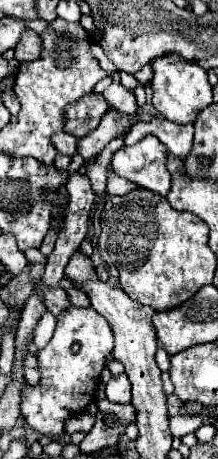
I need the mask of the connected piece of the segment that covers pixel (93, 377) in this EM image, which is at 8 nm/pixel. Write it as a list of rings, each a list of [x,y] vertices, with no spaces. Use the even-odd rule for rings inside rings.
[[[71,307],[57,317],[57,327],[53,339],[39,349],[39,383],[33,387],[25,383],[21,393],[21,417],[37,433],[51,435],[61,439],[65,433],[65,421],[87,409],[95,399],[95,389],[101,381],[101,371],[107,355],[113,349],[113,337],[107,321],[95,313],[91,307]],[[73,345],[79,345],[79,351],[73,351]],[[91,391],[91,395],[89,395]]]

